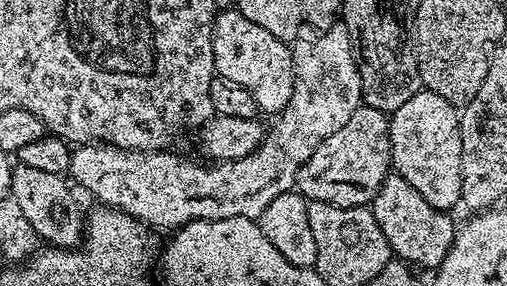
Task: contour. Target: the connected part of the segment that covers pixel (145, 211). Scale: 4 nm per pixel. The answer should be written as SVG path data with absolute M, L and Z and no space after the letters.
M332 25L326 31L314 36L315 43L299 43L296 42L291 47L291 56L293 57L293 69L295 70L295 84L293 85L293 97L289 101L286 111L278 112L276 121L272 127L264 134L263 141L257 149L253 149L253 153L249 153L240 159L232 159L230 161L220 162L218 165L211 167L198 167L195 163L190 163L187 159L182 159L179 155L174 155L174 150L164 149L162 151L126 151L120 147L114 147L108 143L89 143L79 145L71 152L71 165L69 175L72 180L76 179L93 198L99 199L100 204L115 208L116 211L124 211L127 215L134 216L135 219L142 220L143 223L150 225L152 228L171 227L170 229L178 229L184 223L192 223L198 219L224 219L225 217L245 217L246 219L258 220L259 216L265 212L266 206L269 205L275 197L285 194L296 186L299 170L305 165L305 161L309 161L309 157L313 157L313 149L317 149L317 145L321 145L321 141L325 141L325 137L333 137L333 133L337 133L337 129L345 126L345 121L349 121L349 117L353 117L353 113L363 103L363 86L361 85L361 73L359 72L359 63L357 62L357 51L353 46L353 36L346 26Z

